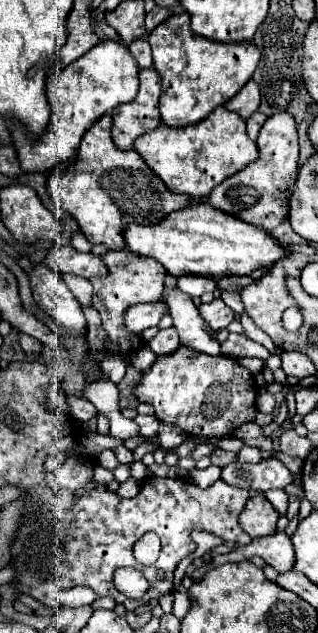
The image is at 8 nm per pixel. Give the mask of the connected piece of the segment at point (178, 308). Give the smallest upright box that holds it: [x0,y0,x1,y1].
[166,288,220,354]

